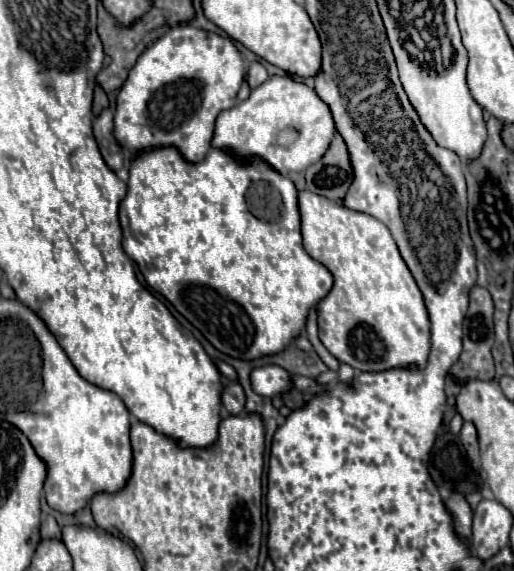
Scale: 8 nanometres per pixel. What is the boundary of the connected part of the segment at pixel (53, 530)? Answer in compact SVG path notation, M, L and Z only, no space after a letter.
M50 515L42 521L42 539L60 539L60 525Z

